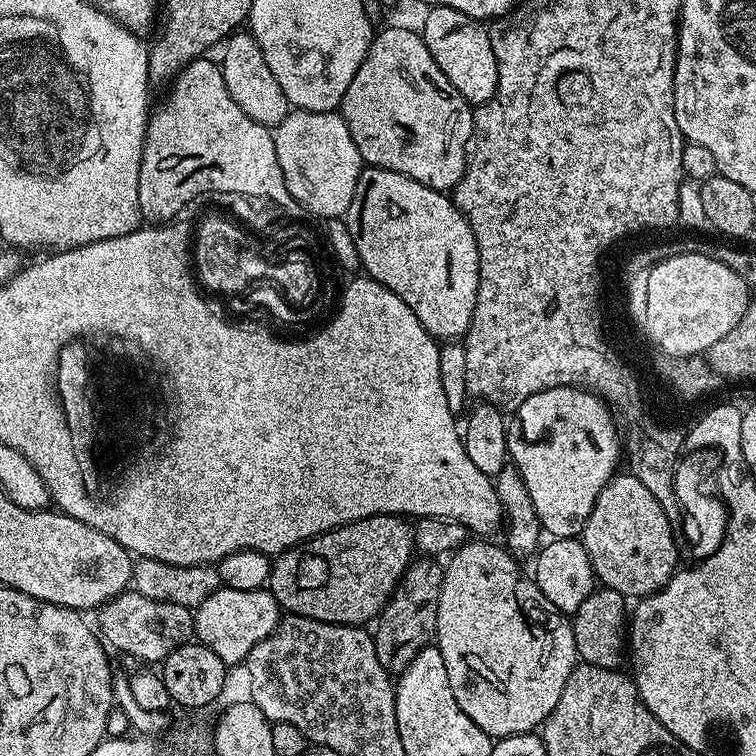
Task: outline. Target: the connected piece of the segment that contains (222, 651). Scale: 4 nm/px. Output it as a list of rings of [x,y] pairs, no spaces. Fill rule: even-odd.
[[[221,587],[206,602],[202,602],[194,609],[192,627],[194,636],[199,643],[206,645],[222,662],[229,666],[243,665],[248,659],[250,650],[262,642],[273,632],[282,619],[282,609],[269,592],[267,587],[254,590],[234,590]]]

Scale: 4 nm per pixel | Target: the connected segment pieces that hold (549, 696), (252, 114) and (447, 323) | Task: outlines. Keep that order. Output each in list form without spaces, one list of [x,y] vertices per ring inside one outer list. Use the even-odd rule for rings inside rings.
[[[476,538],[463,544],[461,548],[457,548],[447,561],[447,563],[449,562],[448,568],[446,566],[443,569],[434,644],[442,654],[442,662],[446,662],[446,675],[450,677],[450,690],[454,690],[454,698],[458,698],[458,706],[462,706],[462,714],[466,714],[466,718],[470,718],[470,722],[474,722],[474,726],[478,726],[487,736],[493,738],[517,736],[523,732],[536,732],[543,725],[544,719],[552,713],[554,706],[558,706],[558,698],[562,698],[562,690],[566,690],[566,678],[570,678],[570,674],[576,669],[578,663],[572,622],[565,613],[558,611],[554,602],[550,602],[550,598],[546,598],[546,594],[542,594],[542,590],[538,590],[535,579],[529,573],[527,576],[516,565],[519,564],[517,557],[513,556],[507,547],[501,546],[499,543],[497,543],[498,545],[487,544],[484,540],[487,539]]]
[[[237,30],[223,41],[222,48],[225,48],[225,52],[220,69],[226,82],[226,90],[230,90],[230,98],[238,102],[238,107],[242,114],[246,114],[246,118],[254,118],[254,122],[266,126],[269,130],[275,129],[276,125],[287,118],[290,105],[286,94],[282,94],[282,86],[278,86],[274,74],[270,71],[270,66],[266,66],[266,58],[262,58],[258,42],[251,32]]]
[[[368,166],[358,178],[354,198],[346,213],[346,223],[358,250],[360,268],[372,279],[382,282],[386,290],[398,294],[398,298],[414,310],[414,318],[422,322],[431,336],[440,342],[456,342],[468,333],[474,318],[474,306],[478,302],[480,255],[474,230],[470,230],[470,222],[460,213],[451,195],[422,182],[414,182],[414,178],[406,178],[406,174]]]

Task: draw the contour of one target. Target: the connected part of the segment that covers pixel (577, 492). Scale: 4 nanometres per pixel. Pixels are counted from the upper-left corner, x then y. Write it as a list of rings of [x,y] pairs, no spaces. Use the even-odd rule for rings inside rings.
[[[551,388],[530,394],[530,398],[515,409],[514,416],[516,424],[508,424],[508,455],[510,463],[522,474],[526,490],[530,490],[541,529],[552,538],[579,537],[598,494],[602,494],[609,480],[617,475],[616,463],[622,460],[622,432],[613,409],[587,388]]]

